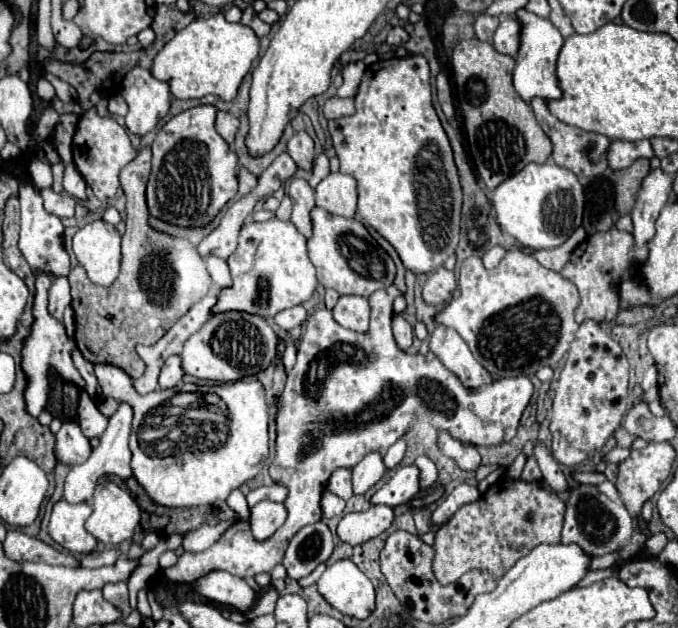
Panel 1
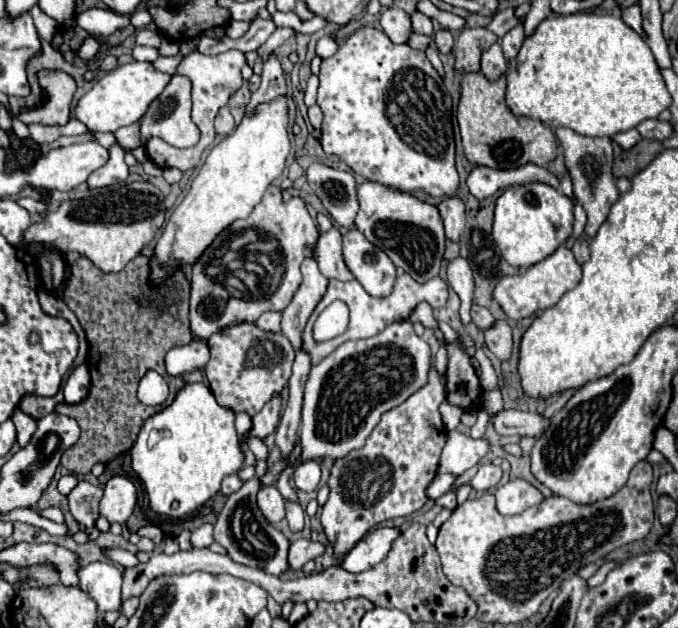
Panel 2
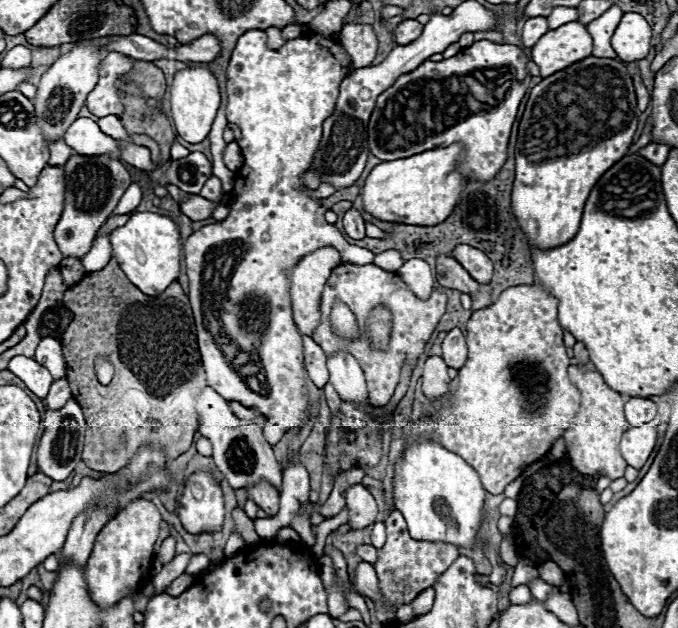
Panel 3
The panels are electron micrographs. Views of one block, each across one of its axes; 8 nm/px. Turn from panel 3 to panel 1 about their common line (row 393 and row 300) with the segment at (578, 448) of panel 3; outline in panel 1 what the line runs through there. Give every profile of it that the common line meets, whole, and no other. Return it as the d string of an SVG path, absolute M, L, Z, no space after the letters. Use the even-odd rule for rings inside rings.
M610 228L608 232L596 232L588 236L574 252L570 262L562 268L562 276L576 284L580 292L580 304L576 308L576 322L584 322L588 318L600 322L600 320L614 320L620 310L620 300L614 284L620 282L620 278L626 274L630 266L630 256L634 248L634 236L628 232L620 232L618 228Z

